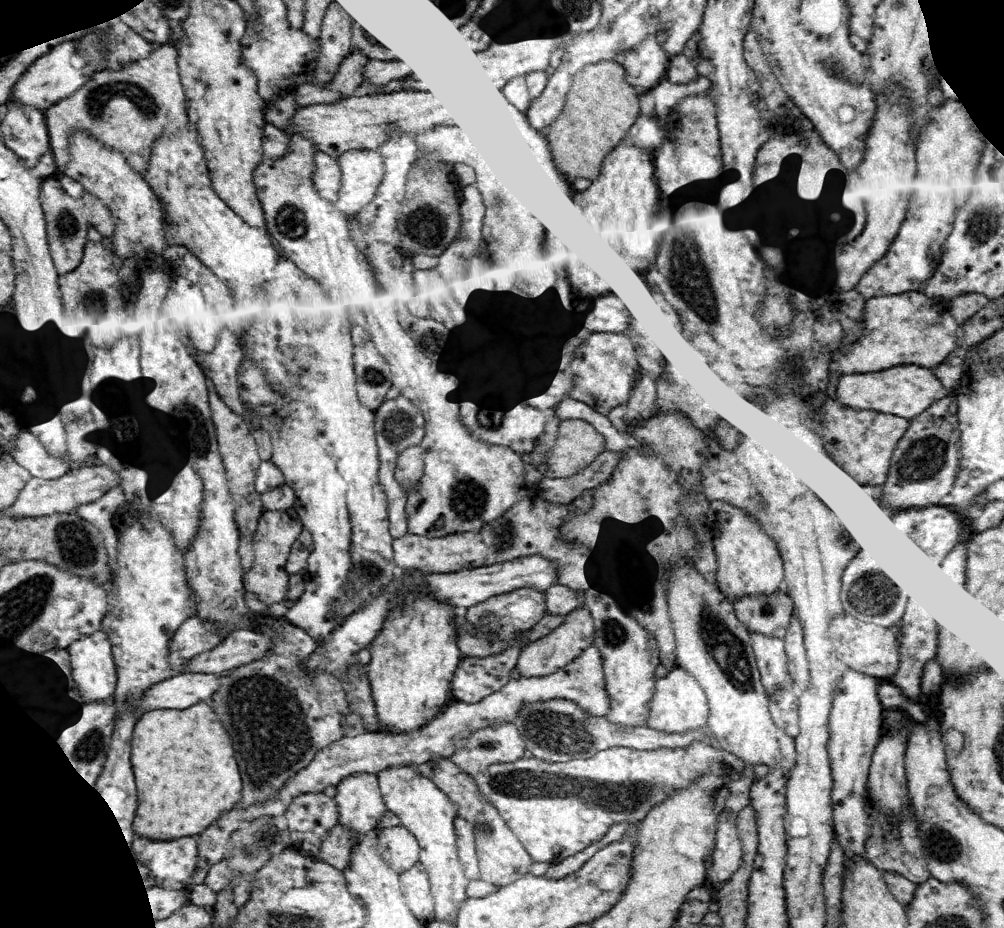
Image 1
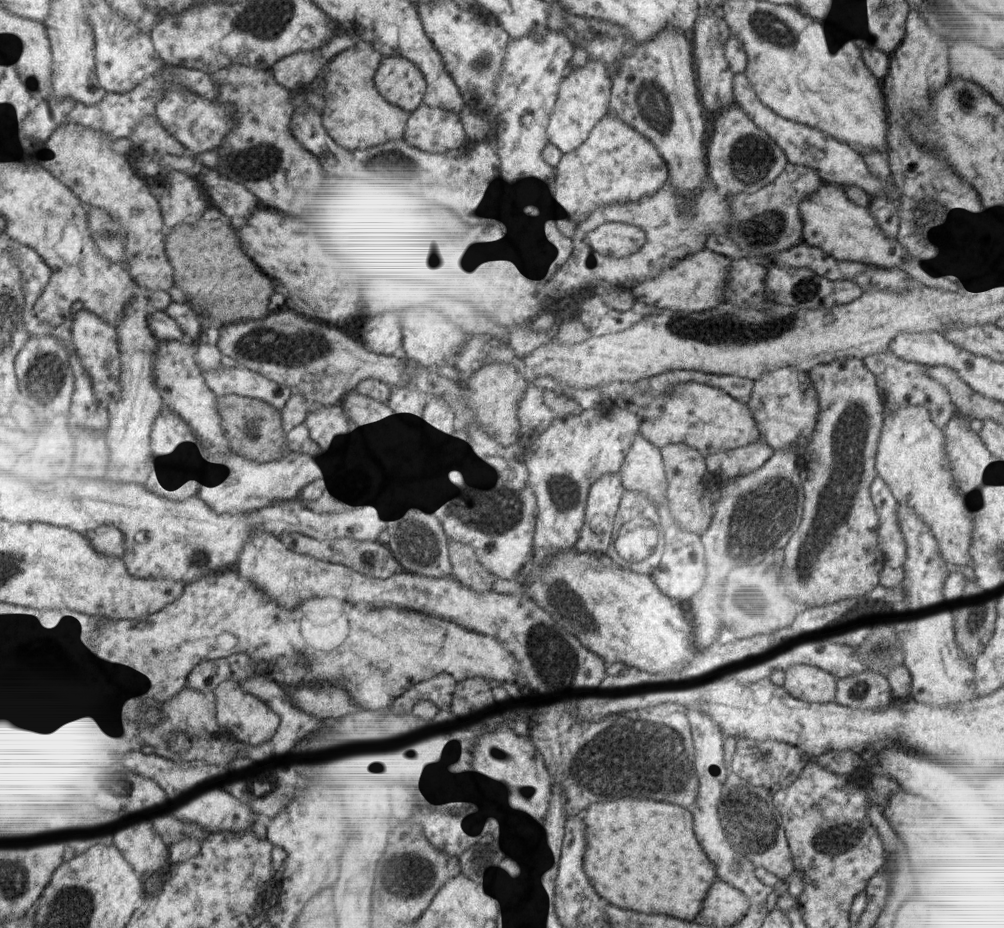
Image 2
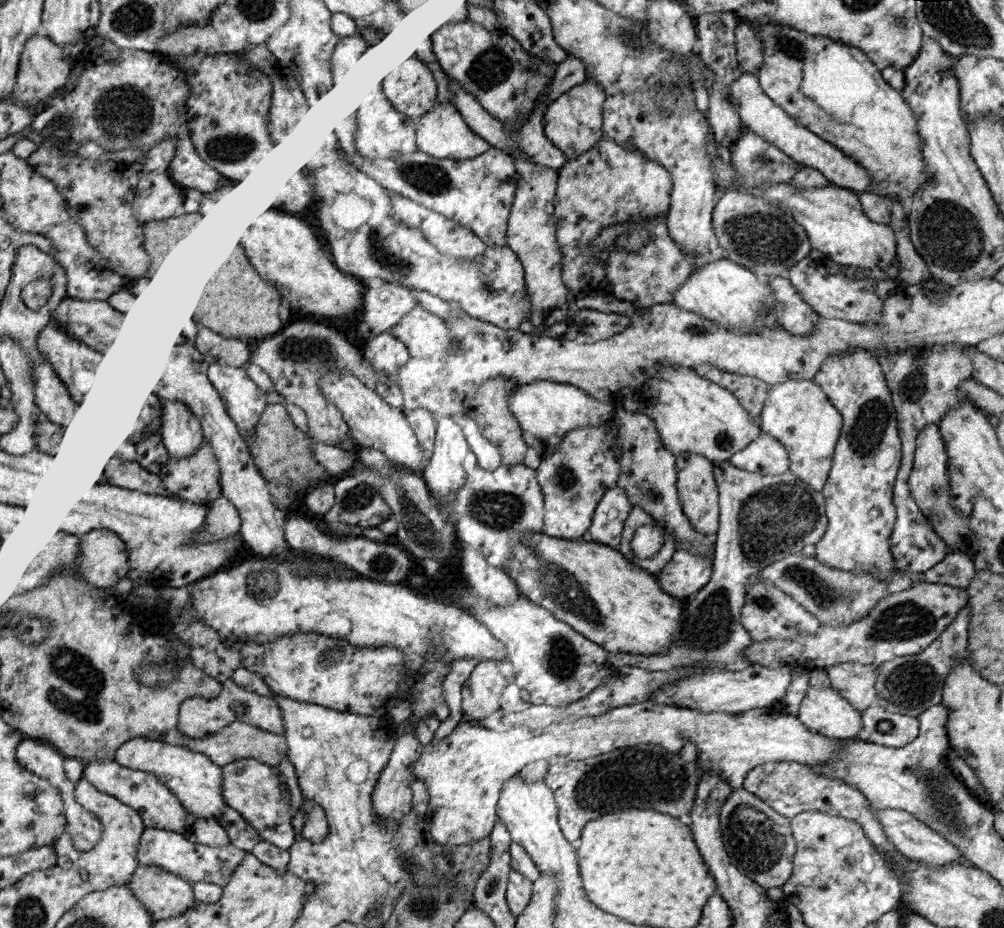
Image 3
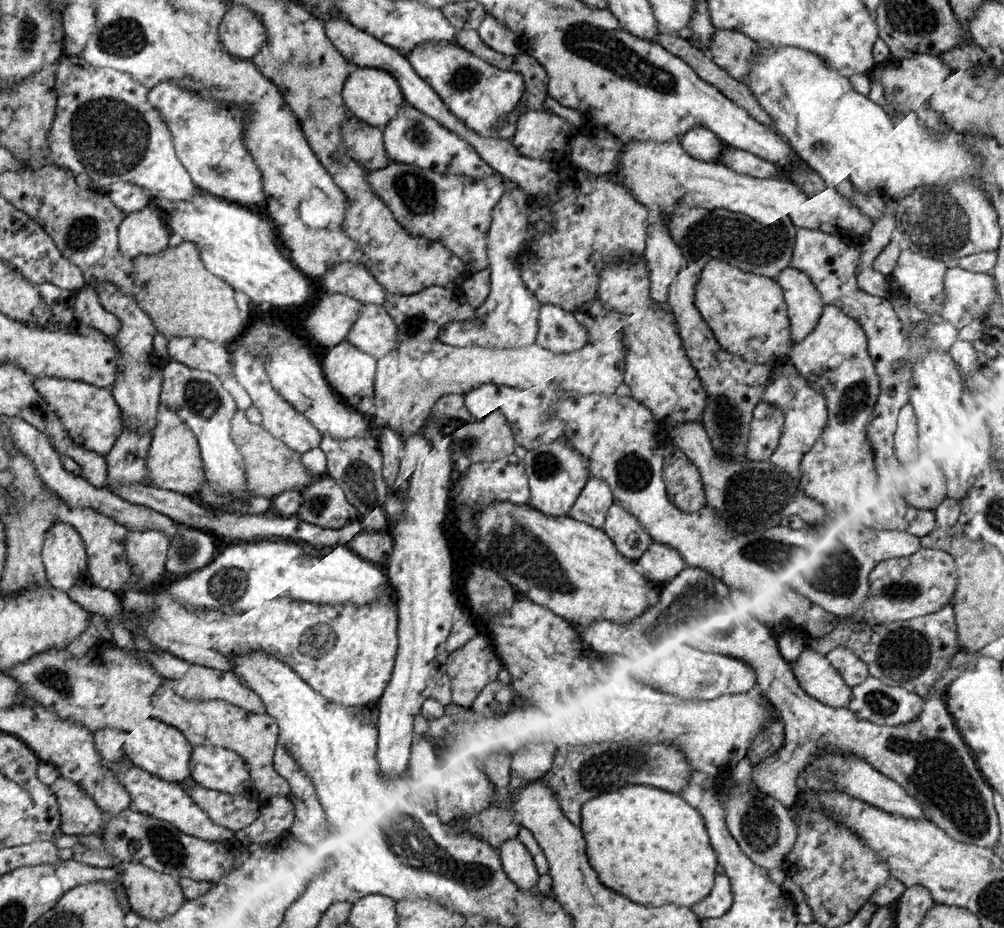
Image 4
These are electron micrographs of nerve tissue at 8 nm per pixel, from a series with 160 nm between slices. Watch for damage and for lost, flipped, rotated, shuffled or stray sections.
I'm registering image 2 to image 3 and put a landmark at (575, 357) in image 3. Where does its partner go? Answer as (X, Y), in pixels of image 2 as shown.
(567, 356)

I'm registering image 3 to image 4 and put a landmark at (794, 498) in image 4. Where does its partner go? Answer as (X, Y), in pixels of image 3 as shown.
(813, 519)

